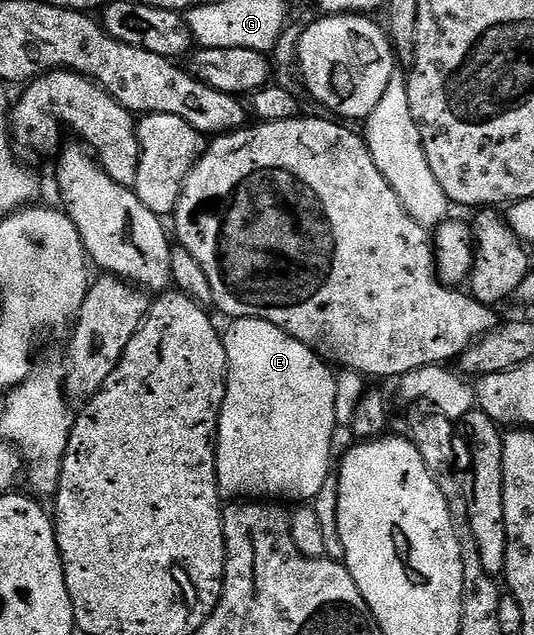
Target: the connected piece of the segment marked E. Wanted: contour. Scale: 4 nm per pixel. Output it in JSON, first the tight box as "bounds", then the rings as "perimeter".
{"bounds":[216,319,339,502],"perimeter":[[[253,319],[252,327],[254,341],[226,341],[230,371],[226,375],[226,398],[216,438],[218,492],[223,498],[230,497],[226,499],[313,502],[332,473],[330,444],[334,441],[334,428],[339,424],[336,419],[338,378],[335,370],[318,354],[304,347],[304,343],[292,339],[292,335],[280,327],[264,319]]]}

